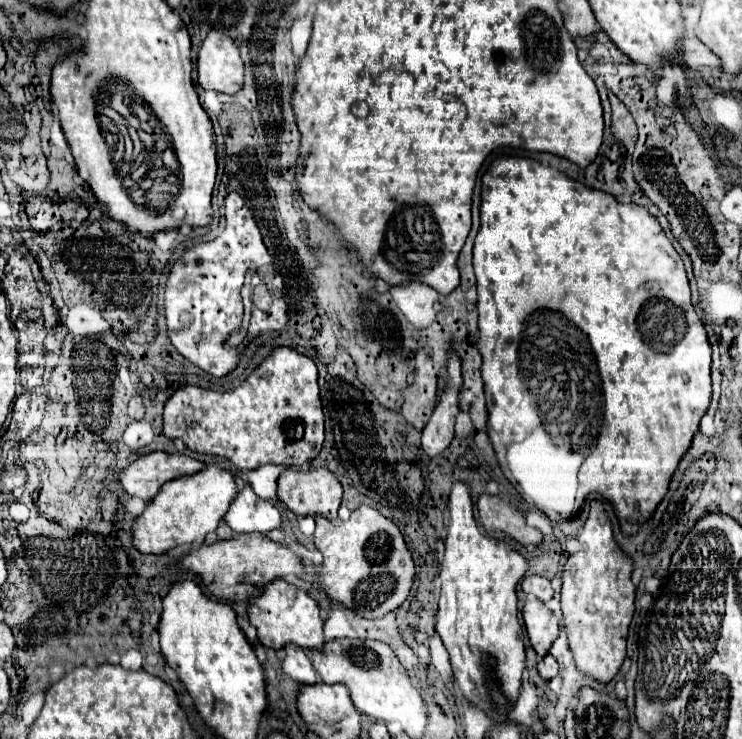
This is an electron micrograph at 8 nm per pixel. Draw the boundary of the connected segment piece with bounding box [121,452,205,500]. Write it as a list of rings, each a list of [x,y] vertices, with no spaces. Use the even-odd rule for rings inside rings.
[[[149,452],[121,472],[121,484],[129,496],[151,500],[165,482],[199,472],[205,464],[185,454]]]

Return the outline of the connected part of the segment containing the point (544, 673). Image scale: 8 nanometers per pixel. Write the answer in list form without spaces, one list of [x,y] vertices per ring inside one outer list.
[[[547,654],[547,656],[537,664],[537,670],[539,670],[541,678],[551,680],[553,676],[557,676],[557,660],[555,660],[551,654]]]

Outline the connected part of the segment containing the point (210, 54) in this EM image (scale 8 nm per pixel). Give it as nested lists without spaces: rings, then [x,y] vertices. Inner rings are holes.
[[[211,30],[197,56],[197,80],[205,90],[235,94],[243,88],[243,60],[225,32]]]

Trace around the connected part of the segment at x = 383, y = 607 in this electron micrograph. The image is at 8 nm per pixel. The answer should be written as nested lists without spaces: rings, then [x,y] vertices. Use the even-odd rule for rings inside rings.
[[[361,506],[361,508],[353,510],[351,518],[345,522],[335,524],[325,516],[315,516],[315,522],[317,522],[317,528],[315,528],[313,540],[315,540],[315,546],[323,554],[319,586],[327,592],[327,596],[331,600],[343,602],[347,608],[351,608],[353,612],[357,612],[359,616],[365,616],[365,618],[385,616],[407,600],[409,590],[413,586],[413,578],[415,578],[415,564],[413,564],[413,558],[405,546],[405,540],[403,540],[399,528],[391,520],[387,520],[375,508]]]

